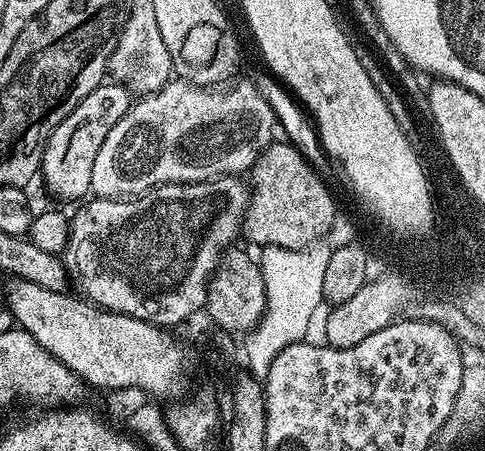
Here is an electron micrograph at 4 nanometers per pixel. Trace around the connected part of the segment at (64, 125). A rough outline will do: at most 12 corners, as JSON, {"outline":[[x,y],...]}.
{"outline":[[102,82],[51,134],[40,179],[61,200],[90,195],[91,169],[127,114]]}

